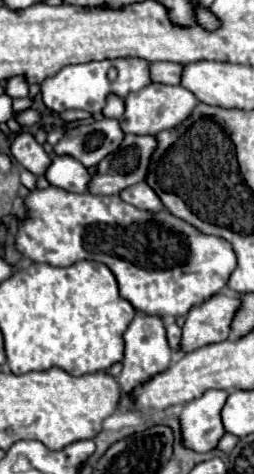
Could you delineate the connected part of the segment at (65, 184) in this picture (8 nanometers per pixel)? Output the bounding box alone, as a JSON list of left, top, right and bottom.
[45,155,91,193]

